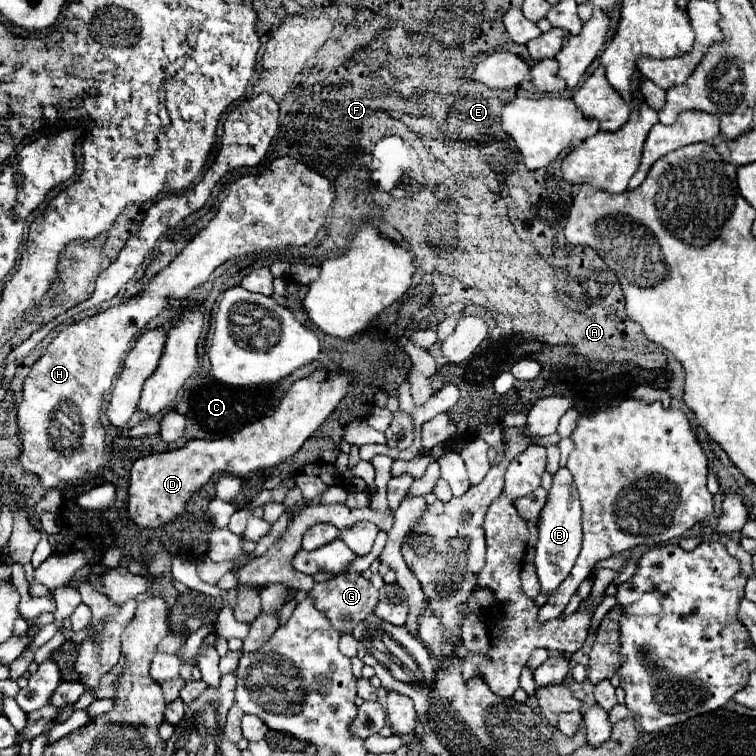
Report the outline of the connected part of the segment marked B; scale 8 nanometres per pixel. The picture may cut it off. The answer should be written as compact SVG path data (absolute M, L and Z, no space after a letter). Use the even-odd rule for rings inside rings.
M561 468L553 474L553 486L547 492L547 502L539 514L537 530L539 530L539 542L535 548L534 560L536 573L541 582L541 592L553 594L571 572L581 550L581 504L579 494L575 490L575 482L567 468ZM543 574L559 574L559 578Z

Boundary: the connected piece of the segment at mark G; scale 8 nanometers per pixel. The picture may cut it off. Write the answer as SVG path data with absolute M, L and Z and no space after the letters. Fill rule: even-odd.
M337 574L335 578L315 584L315 588L309 592L309 596L315 600L315 608L325 612L327 618L331 620L331 624L339 630L339 632L353 632L353 628L363 622L373 608L377 606L377 590L373 588L373 584L369 580L365 580L361 574Z

